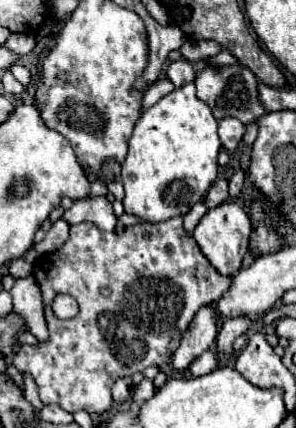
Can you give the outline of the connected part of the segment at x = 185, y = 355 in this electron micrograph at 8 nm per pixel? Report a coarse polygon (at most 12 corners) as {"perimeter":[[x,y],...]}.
{"perimeter":[[202,306],[172,356],[176,370],[214,344],[218,314]]}

